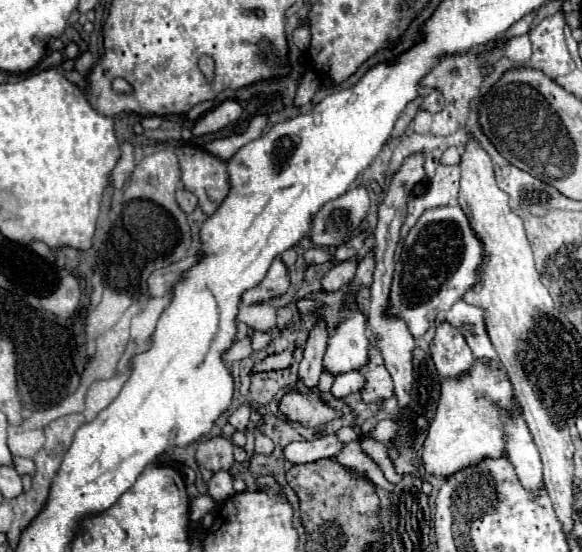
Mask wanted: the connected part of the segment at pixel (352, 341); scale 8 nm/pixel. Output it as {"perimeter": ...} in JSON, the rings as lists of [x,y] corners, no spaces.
{"perimeter":[[[362,311],[342,321],[328,341],[324,367],[334,375],[362,369],[368,363],[368,349],[374,341],[368,337],[368,319]]]}

